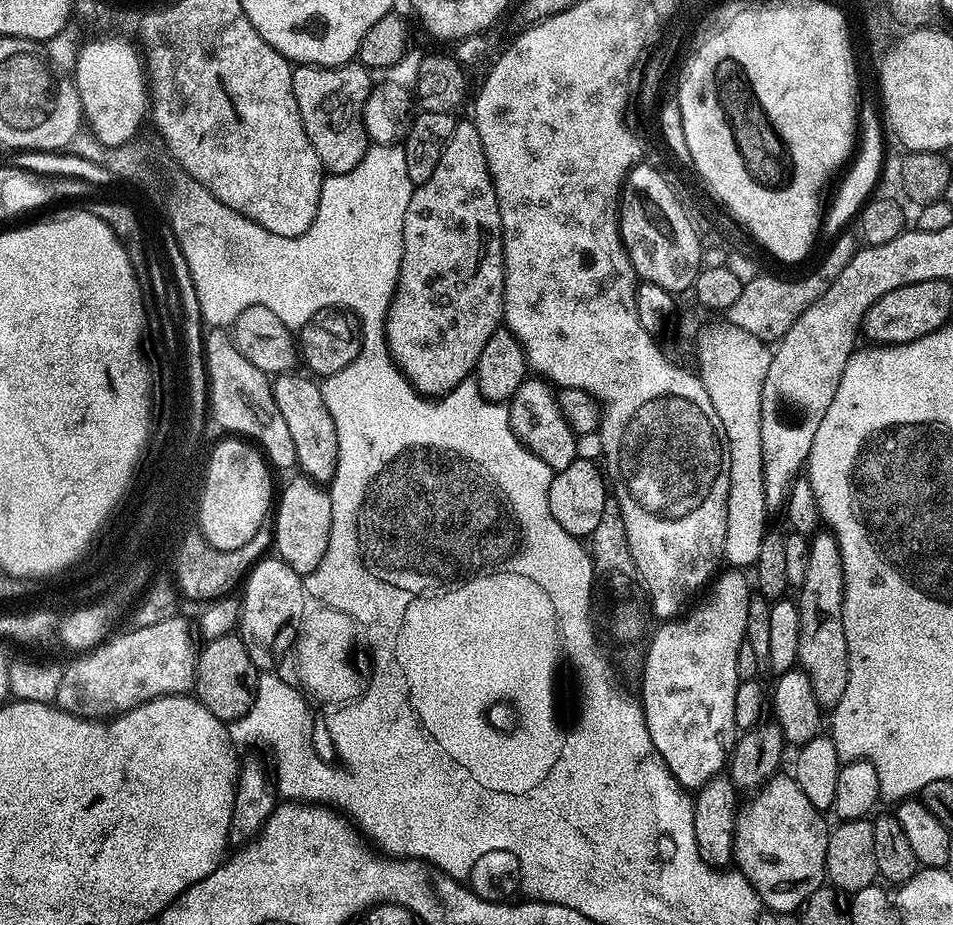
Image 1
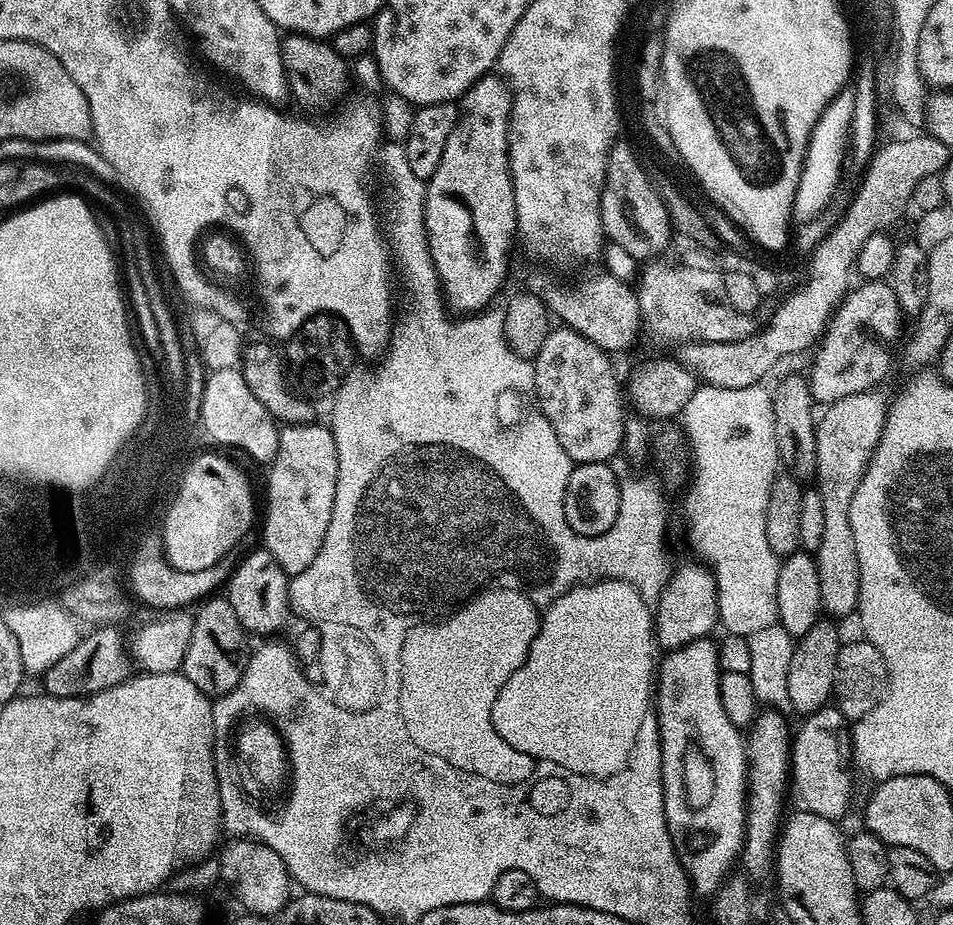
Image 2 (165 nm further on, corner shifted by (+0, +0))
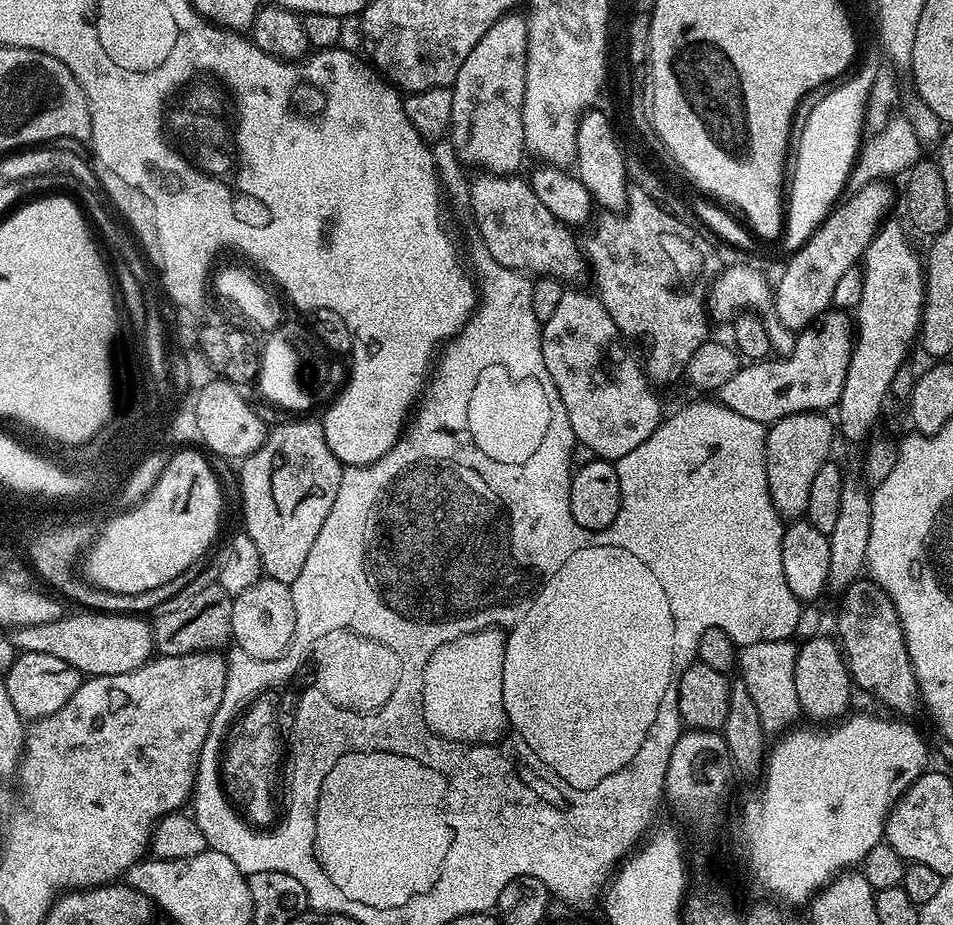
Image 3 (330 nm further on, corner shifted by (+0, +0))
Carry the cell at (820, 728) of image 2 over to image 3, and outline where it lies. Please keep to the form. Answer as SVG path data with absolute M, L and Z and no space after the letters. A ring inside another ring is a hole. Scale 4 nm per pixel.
M819 634L797 647L794 662L794 685L797 690L799 711L808 715L812 722L836 722L849 711L848 703L852 700L854 683L845 661L841 646L833 637Z

